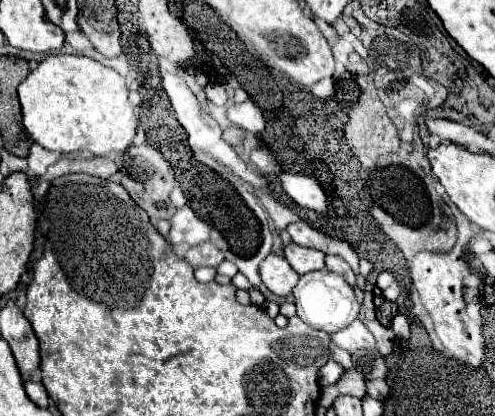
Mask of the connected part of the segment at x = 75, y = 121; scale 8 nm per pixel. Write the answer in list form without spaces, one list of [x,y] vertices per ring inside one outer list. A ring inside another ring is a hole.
[[[70,54],[46,56],[18,86],[22,124],[36,144],[62,154],[122,154],[134,144],[138,116],[128,100],[124,78],[108,66]]]

